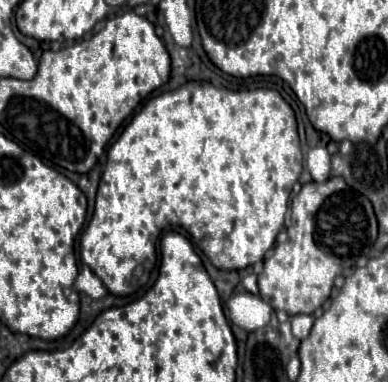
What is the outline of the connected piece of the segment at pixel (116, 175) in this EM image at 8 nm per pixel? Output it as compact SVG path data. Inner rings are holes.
M185 83L177 91L157 95L143 105L143 109L129 121L129 125L123 129L123 133L117 137L117 141L107 151L107 167L101 175L95 213L93 213L93 219L89 221L87 229L81 235L81 247L79 247L81 249L81 261L103 281L103 285L113 295L119 295L119 297L133 295L143 285L147 285L147 281L149 281L149 277L155 269L157 239L163 235L163 231L167 233L177 225L177 227L181 227L189 233L193 243L207 255L207 259L217 269L237 271L237 269L245 269L249 265L255 265L255 263L263 261L265 253L273 247L279 231L283 229L285 213L289 209L289 195L291 195L291 189L297 183L297 179L301 175L301 169L303 169L301 163L303 163L303 157L301 157L301 145L299 145L299 135L297 135L297 123L295 123L293 109L273 89L229 91L229 89L213 87L211 83Z

